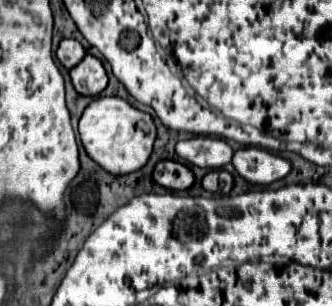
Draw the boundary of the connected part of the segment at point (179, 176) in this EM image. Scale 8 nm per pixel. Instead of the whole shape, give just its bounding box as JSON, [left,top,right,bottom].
[153,159,195,191]

